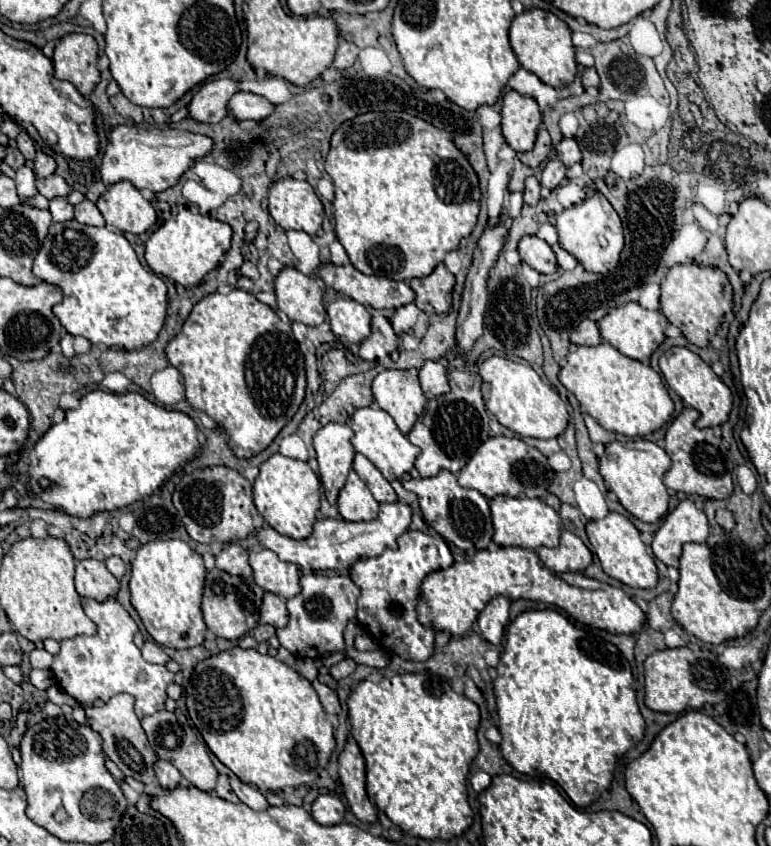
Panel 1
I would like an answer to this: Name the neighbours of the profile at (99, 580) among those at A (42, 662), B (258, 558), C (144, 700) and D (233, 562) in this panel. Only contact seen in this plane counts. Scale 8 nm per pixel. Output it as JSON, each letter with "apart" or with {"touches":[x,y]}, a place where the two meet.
{"A":"apart","B":"apart","C":{"touches":[97,599]},"D":"apart"}

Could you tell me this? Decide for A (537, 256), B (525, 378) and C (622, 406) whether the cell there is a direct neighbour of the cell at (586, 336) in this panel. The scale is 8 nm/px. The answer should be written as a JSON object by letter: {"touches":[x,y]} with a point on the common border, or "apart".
{"A":"apart","B":"apart","C":{"touches":[586,345]}}

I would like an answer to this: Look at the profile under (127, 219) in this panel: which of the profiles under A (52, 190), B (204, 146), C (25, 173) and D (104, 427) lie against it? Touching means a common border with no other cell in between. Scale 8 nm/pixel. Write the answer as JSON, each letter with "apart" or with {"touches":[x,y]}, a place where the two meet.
{"A":"apart","B":{"touches":[128,181]},"C":"apart","D":"apart"}

